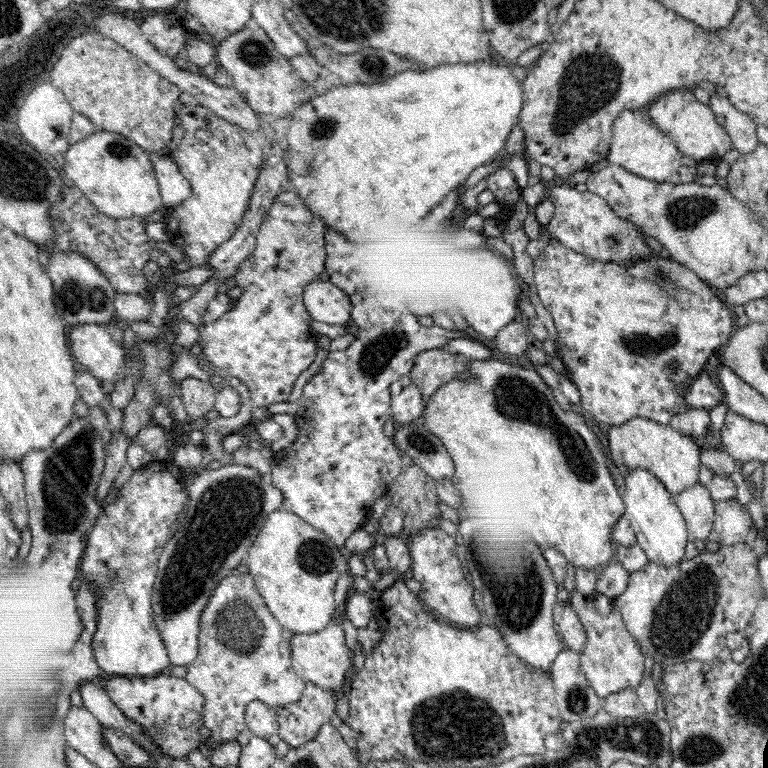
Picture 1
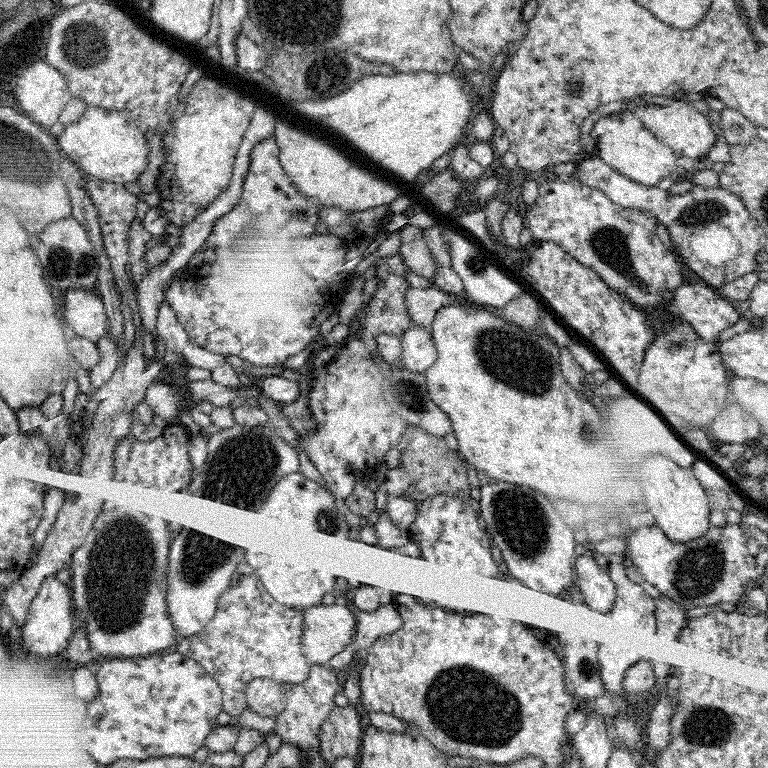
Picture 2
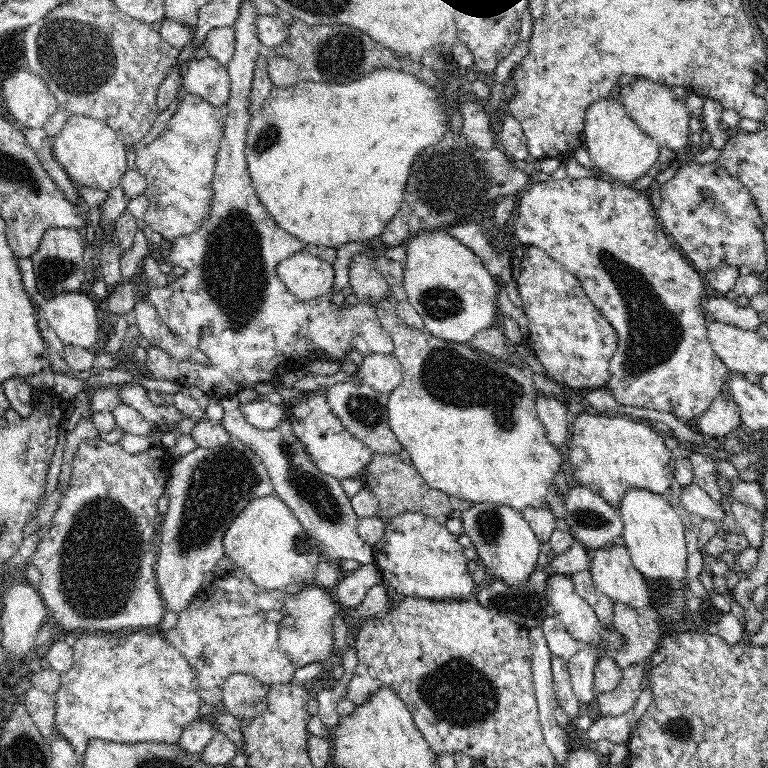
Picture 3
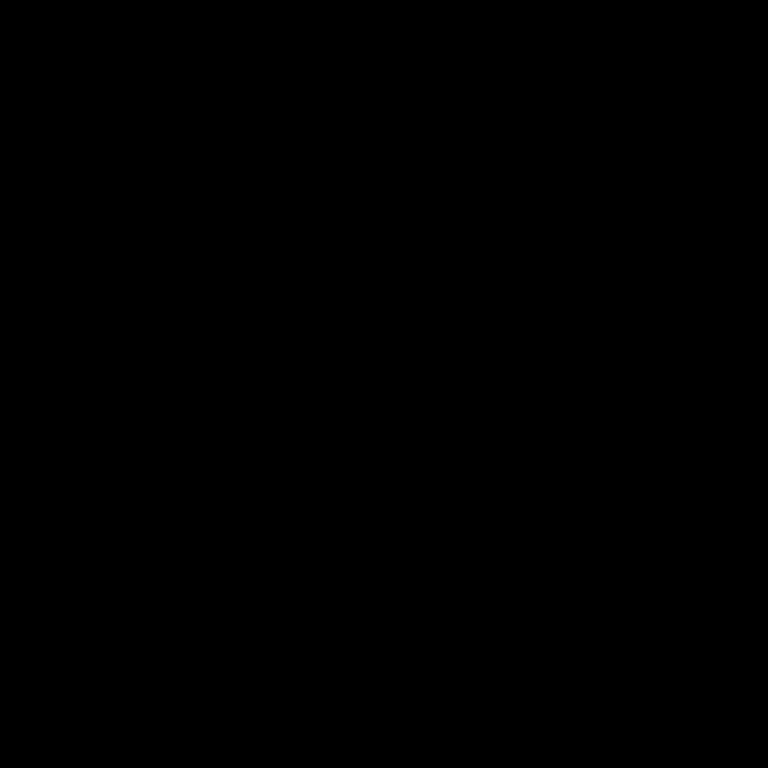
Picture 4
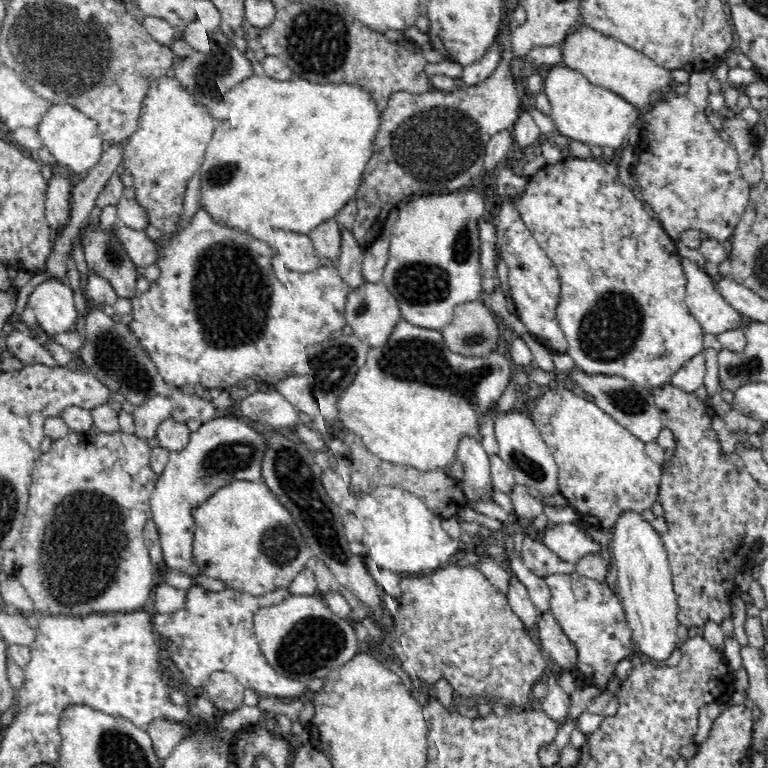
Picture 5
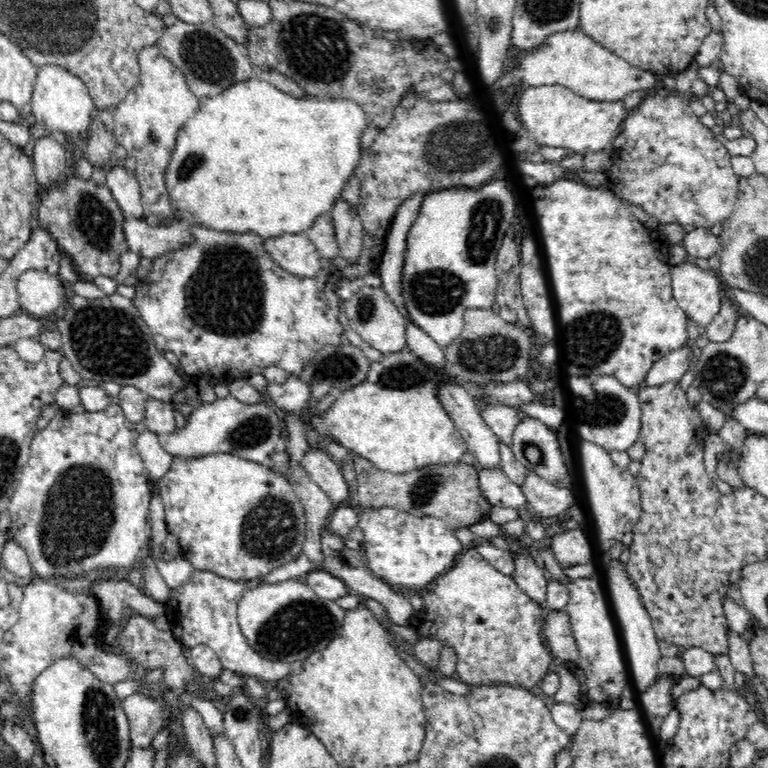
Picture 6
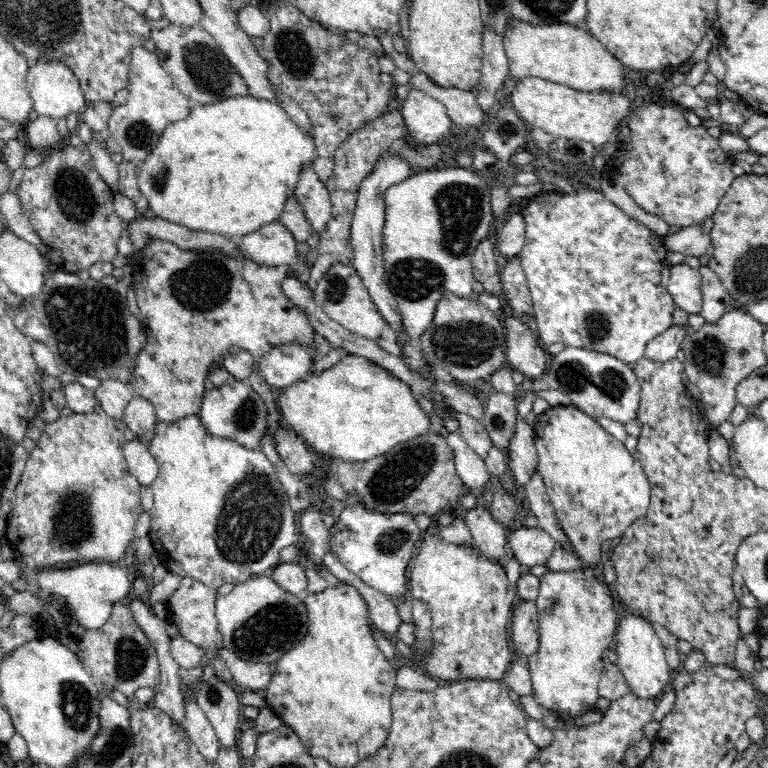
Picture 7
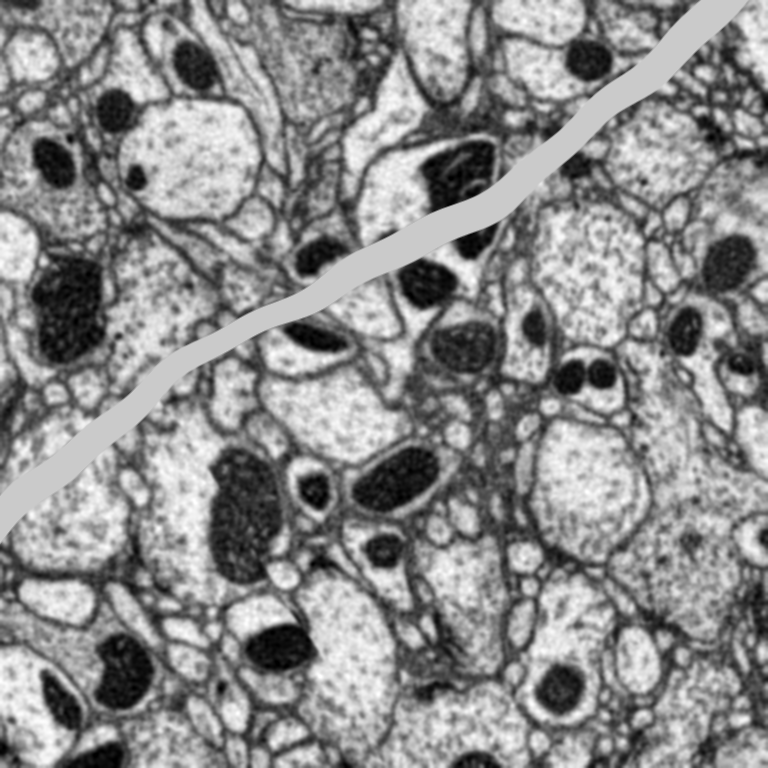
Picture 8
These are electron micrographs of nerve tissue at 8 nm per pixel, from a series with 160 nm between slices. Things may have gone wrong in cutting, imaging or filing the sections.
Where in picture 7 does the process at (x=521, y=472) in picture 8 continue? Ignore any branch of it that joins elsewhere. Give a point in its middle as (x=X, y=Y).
(x=538, y=503)

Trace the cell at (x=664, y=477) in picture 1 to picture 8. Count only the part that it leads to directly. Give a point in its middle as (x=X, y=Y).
(x=591, y=498)

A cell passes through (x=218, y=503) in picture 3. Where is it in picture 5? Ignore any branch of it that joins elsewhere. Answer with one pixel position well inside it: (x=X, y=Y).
(x=225, y=450)

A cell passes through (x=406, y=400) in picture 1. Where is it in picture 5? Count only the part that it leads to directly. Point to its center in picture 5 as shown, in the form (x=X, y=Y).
(x=372, y=312)

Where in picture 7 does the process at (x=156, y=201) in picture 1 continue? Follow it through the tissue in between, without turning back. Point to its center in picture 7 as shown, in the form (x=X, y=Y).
(x=55, y=91)

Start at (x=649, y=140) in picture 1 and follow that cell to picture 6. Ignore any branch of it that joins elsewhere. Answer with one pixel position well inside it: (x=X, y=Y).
(x=559, y=119)

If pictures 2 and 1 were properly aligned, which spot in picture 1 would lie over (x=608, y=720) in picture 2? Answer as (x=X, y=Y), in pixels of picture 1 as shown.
(x=583, y=738)

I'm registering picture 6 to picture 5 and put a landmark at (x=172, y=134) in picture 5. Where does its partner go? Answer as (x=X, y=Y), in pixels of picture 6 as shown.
(x=167, y=114)

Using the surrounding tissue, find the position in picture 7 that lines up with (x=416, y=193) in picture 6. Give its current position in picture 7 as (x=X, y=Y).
(x=393, y=192)

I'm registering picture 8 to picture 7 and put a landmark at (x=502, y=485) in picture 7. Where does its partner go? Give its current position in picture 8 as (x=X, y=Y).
(x=503, y=500)

